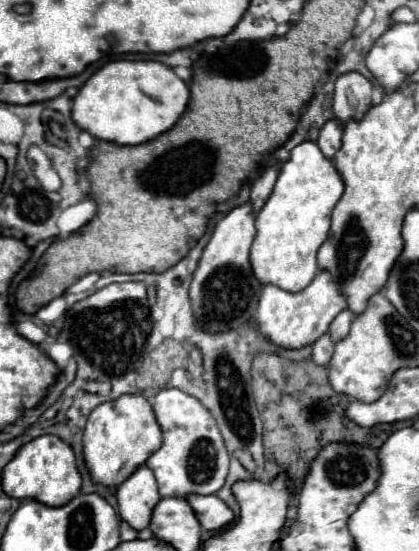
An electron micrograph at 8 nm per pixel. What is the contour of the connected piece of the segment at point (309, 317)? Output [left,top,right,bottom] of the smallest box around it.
[256,270,348,348]

